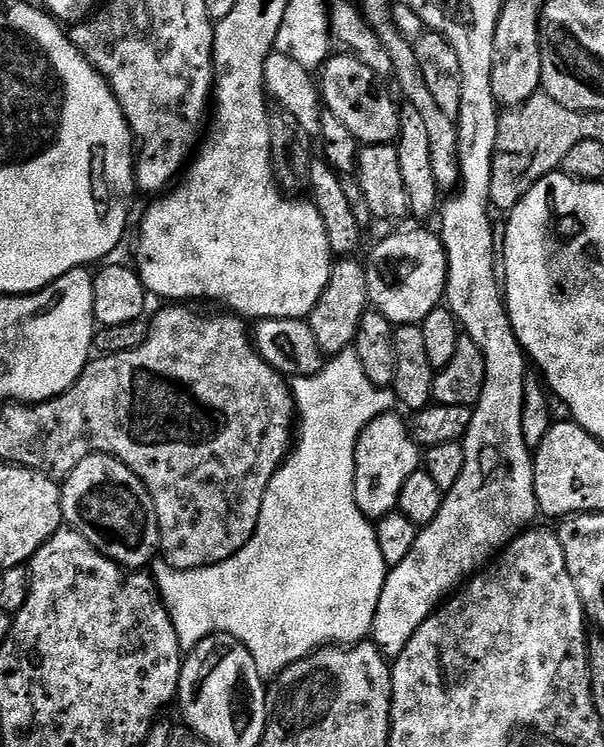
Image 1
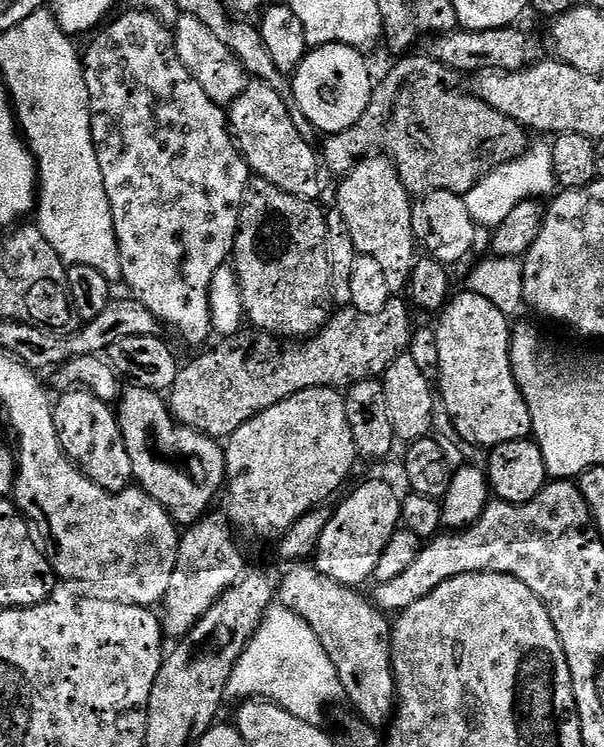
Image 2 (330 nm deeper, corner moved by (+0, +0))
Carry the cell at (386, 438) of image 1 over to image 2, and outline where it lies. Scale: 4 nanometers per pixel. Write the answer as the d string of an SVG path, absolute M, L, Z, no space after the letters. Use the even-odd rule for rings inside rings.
M368 480L360 484L328 518L322 538L316 547L316 569L330 578L349 586L364 586L376 574L382 550L401 527L401 497L384 480Z

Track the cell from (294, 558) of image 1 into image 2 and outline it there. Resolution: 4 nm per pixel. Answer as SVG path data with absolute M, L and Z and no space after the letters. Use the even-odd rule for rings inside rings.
M273 606L246 646L242 658L238 658L230 674L228 696L236 702L253 698L270 700L294 714L294 718L302 718L302 722L323 725L324 711L344 696L344 687L340 684L338 670L334 670L334 662L330 662L330 654L326 654L322 642L318 642L318 634L314 634L297 612Z

